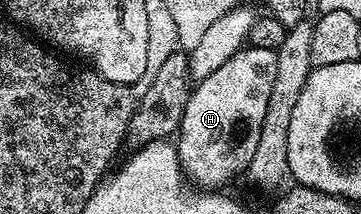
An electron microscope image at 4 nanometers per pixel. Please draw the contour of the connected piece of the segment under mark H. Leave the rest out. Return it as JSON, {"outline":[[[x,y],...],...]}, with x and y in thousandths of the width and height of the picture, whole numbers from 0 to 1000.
{"outline":[[[687,210],[659,248],[648,248],[648,266],[626,285],[626,304],[593,322],[582,360],[551,374],[535,402],[482,664],[499,738],[499,785],[546,879],[609,883],[618,879],[609,869],[629,836],[648,832],[662,799],[665,813],[684,804],[693,734],[704,734],[704,692],[715,678],[715,636],[726,607],[726,547],[737,547],[737,472],[748,472],[748,416],[759,402],[759,336],[767,322],[770,285],[762,238]]]}

